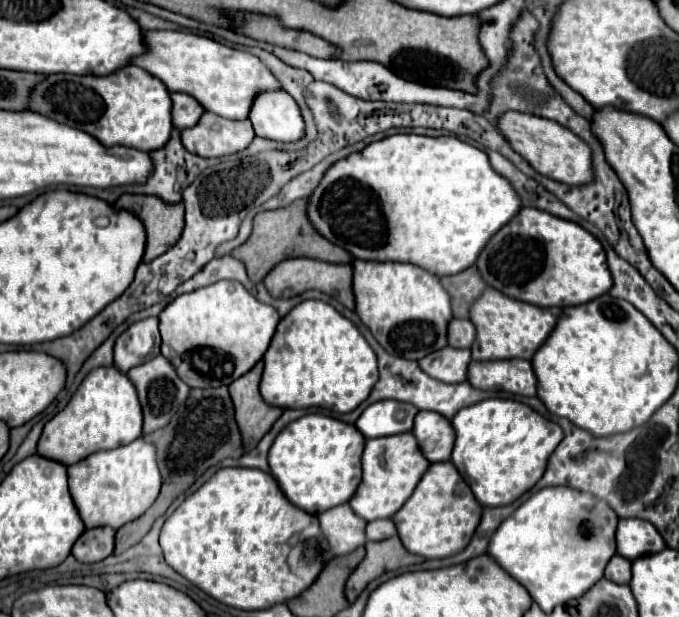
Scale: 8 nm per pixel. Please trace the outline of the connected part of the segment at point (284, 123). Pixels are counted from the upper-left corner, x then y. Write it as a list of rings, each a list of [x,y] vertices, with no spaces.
[[[265,92],[265,96],[257,96],[257,104],[253,104],[249,120],[253,122],[255,134],[267,140],[297,142],[305,136],[305,120],[301,116],[301,110],[293,100],[293,96],[289,96],[287,92]]]

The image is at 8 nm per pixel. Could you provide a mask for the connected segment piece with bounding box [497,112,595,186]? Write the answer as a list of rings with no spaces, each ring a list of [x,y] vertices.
[[[507,112],[501,116],[497,128],[511,142],[513,150],[519,152],[539,174],[545,174],[557,182],[565,182],[569,186],[581,186],[595,180],[593,172],[593,152],[589,144],[585,144],[577,134],[569,128],[563,128],[559,122],[549,118],[539,118],[533,114]]]

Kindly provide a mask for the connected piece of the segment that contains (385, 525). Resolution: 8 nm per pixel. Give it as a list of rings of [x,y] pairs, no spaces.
[[[373,520],[367,524],[365,528],[365,536],[367,540],[385,540],[385,538],[391,538],[395,536],[397,530],[395,530],[395,524],[391,520]]]

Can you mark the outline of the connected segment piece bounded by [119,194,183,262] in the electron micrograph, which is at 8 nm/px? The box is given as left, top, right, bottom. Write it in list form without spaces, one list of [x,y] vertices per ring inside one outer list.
[[[123,194],[119,198],[127,202],[127,210],[133,212],[145,226],[147,244],[143,262],[151,262],[153,258],[167,252],[183,230],[183,204],[161,204],[155,196],[133,196]]]

